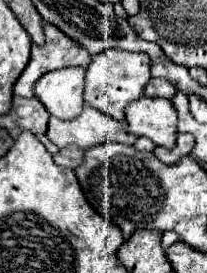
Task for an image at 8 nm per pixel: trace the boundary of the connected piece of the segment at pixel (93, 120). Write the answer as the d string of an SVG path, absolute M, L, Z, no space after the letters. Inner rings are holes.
M86 105L84 111L70 121L50 117L46 137L60 149L70 143L78 145L80 149L88 149L92 145L108 143L108 141L128 143L128 145L134 145L136 141L134 135L128 137L124 123L112 121L112 117L100 113L90 105Z

